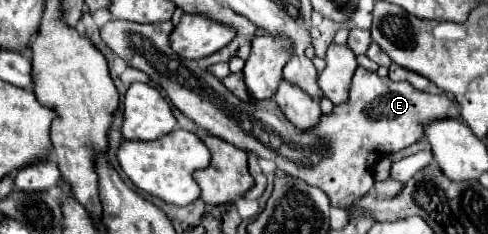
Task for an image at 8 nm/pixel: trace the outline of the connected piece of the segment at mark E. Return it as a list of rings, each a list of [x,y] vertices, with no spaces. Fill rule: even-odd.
[[[109,20],[101,28],[101,38],[129,66],[143,70],[155,84],[159,84],[167,92],[173,106],[179,108],[185,116],[189,116],[199,128],[227,140],[227,142],[231,142],[247,152],[255,152],[259,158],[273,160],[285,174],[297,176],[297,178],[305,180],[307,184],[321,188],[329,196],[331,206],[347,208],[357,198],[371,192],[371,188],[375,184],[373,166],[381,156],[399,152],[401,148],[407,148],[407,146],[419,142],[425,136],[425,126],[429,126],[431,122],[437,122],[441,118],[455,118],[459,112],[459,106],[447,94],[427,94],[427,92],[415,90],[407,82],[393,82],[391,78],[381,78],[381,76],[377,76],[377,72],[369,72],[369,70],[359,66],[353,74],[347,102],[337,104],[331,114],[323,114],[311,130],[301,130],[301,128],[295,128],[283,116],[283,112],[279,110],[279,106],[273,98],[263,100],[263,102],[253,102],[253,100],[243,102],[231,90],[227,90],[213,74],[199,68],[197,60],[179,58],[169,48],[169,32],[171,30],[173,30],[171,20],[161,22],[161,24],[159,22],[157,24],[135,24],[135,22],[127,22],[127,20]],[[291,150],[301,152],[303,162],[291,160],[291,158],[295,158],[295,156],[291,156]]]

